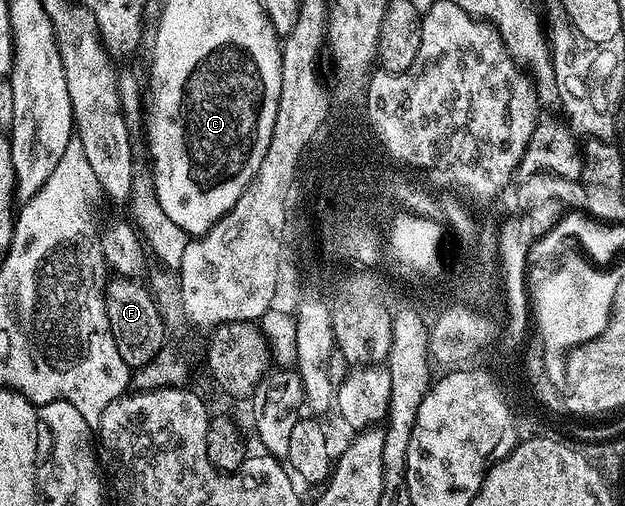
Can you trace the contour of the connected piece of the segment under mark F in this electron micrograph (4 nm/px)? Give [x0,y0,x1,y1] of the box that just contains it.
[104,275,167,371]

